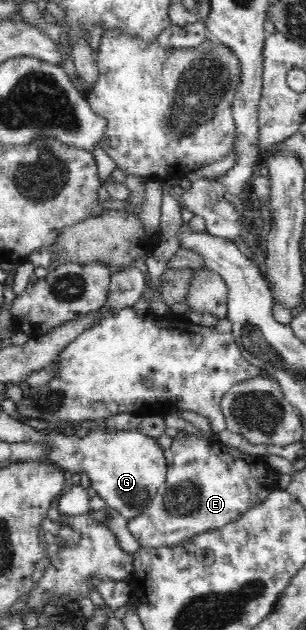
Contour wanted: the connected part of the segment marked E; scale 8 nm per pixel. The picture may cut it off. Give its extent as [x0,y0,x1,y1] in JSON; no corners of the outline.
[126,435,278,547]

